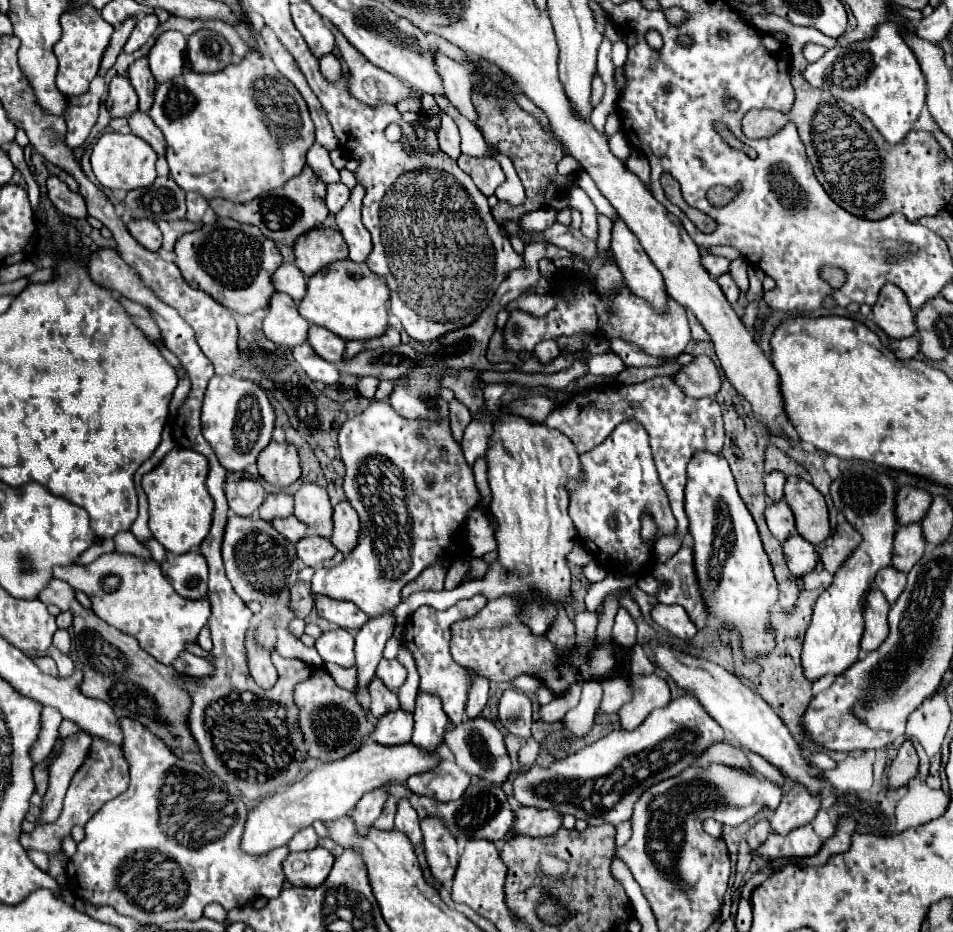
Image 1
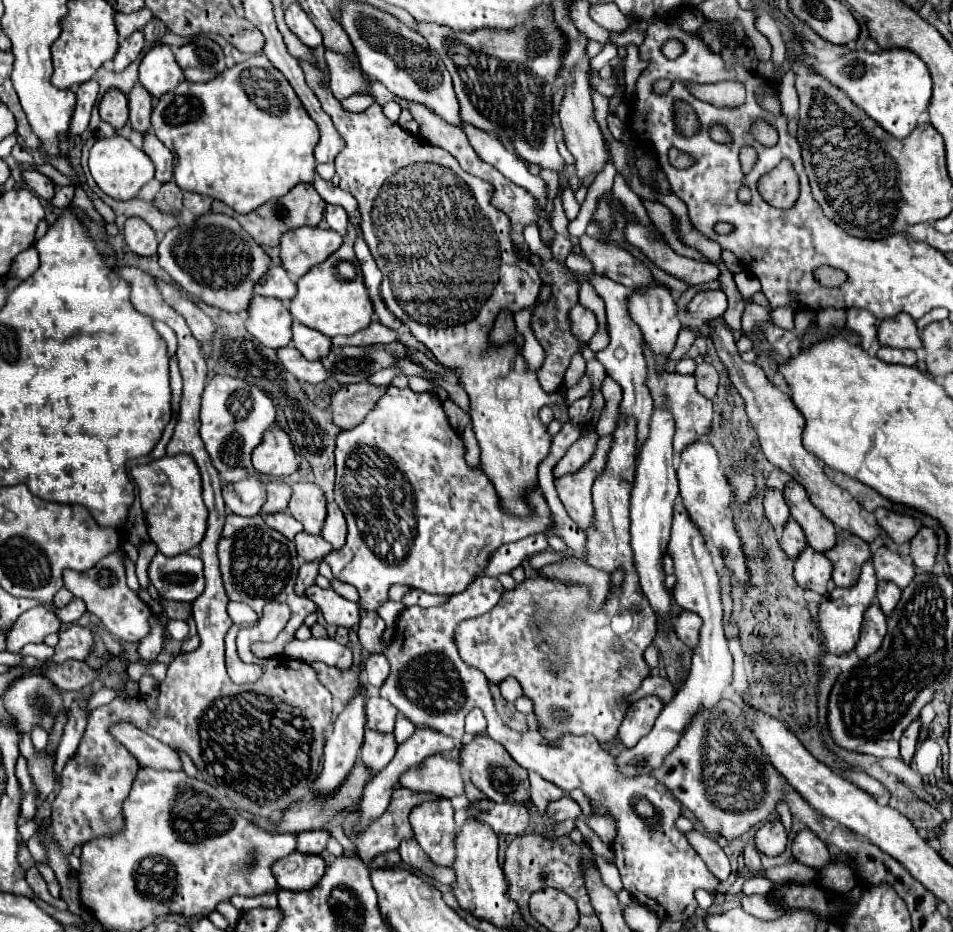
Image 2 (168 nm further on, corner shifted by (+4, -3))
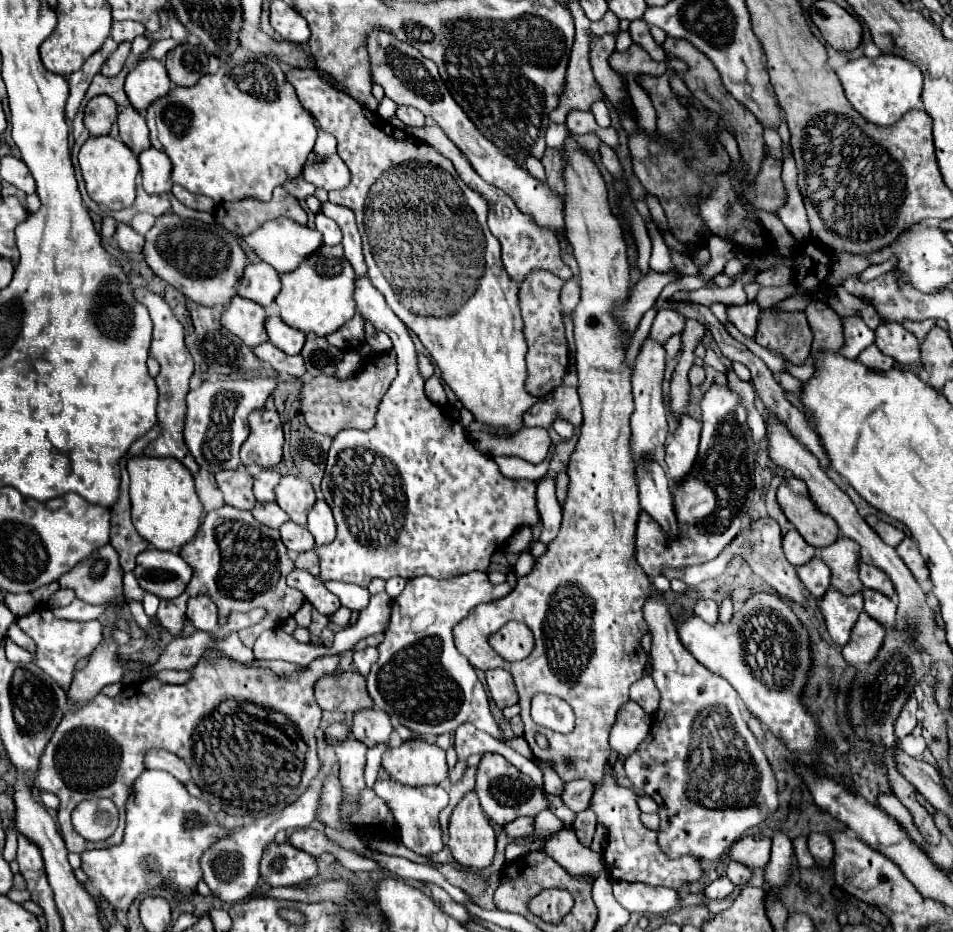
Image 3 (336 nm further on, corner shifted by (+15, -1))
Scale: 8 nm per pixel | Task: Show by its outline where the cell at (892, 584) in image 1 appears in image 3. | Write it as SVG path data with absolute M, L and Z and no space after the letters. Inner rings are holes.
M863 590L863 598L865 598L865 612L875 618L879 624L891 628L895 624L895 610L897 610L897 604L881 594L881 592L873 592L873 590Z

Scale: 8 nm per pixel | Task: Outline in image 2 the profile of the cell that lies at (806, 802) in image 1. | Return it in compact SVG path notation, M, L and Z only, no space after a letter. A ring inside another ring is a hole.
M780 820L776 822L766 822L754 836L754 844L758 848L758 852L766 854L766 856L778 856L784 852L786 844L788 844L788 836L784 832L784 826Z

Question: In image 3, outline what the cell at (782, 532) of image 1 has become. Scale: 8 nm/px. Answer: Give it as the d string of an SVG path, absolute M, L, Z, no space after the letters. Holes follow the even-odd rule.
M789 530L783 536L783 550L785 550L785 558L793 566L801 566L801 564L809 562L815 556L815 548L809 546L797 530Z

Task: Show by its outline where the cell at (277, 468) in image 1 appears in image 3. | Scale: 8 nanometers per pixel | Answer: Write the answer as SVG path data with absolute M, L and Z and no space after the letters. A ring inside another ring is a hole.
M269 398L265 408L249 416L249 438L241 446L241 464L275 468L283 458L283 430L279 414Z

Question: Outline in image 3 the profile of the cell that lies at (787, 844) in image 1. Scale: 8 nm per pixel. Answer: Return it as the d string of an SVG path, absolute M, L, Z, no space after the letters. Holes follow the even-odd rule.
M809 834L807 836L809 854L815 858L819 868L827 868L833 858L833 844L827 834Z

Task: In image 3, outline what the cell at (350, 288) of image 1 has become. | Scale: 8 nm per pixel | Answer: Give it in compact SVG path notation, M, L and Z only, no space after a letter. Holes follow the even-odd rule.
M341 244L337 246L321 246L309 258L301 262L301 266L293 272L281 274L281 292L275 302L279 304L281 318L291 328L301 332L313 332L317 336L327 336L337 332L345 322L349 322L355 314L353 300L353 268L349 268L349 260L345 260Z

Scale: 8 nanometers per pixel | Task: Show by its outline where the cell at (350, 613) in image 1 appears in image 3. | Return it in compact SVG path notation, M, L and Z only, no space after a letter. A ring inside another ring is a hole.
M293 570L289 574L289 586L297 588L299 592L303 592L303 596L313 604L313 608L325 616L331 616L339 610L341 602L335 594L331 594L323 582L319 578L313 578L309 572L305 570Z

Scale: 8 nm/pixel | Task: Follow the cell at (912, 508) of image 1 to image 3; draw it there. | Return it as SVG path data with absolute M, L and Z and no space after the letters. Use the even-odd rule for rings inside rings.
M867 516L865 520L867 520L867 524L881 536L881 540L887 542L889 546L897 546L897 544L905 538L905 532L903 532L901 528L895 528L893 524L879 520L877 516Z

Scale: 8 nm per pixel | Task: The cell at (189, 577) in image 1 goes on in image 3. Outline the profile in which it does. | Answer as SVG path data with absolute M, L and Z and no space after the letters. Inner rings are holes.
M147 548L137 556L133 574L145 592L151 592L163 600L181 596L191 580L191 568L179 554L155 548Z

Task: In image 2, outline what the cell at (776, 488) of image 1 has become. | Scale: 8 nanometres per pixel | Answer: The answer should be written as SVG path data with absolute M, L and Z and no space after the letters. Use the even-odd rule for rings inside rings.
M766 490L766 498L764 498L764 516L770 522L772 528L784 528L788 524L790 512L788 506L784 502L782 494L776 494L776 490Z

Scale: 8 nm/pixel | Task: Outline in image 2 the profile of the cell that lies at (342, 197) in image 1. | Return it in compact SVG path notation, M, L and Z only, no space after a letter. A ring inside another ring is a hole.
M326 206L326 222L328 222L328 226L332 230L346 236L346 232L348 232L348 216L344 214L344 210L340 210L338 206Z

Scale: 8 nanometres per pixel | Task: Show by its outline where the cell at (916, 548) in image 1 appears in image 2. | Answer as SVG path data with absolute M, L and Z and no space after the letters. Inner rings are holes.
M880 546L878 550L874 550L872 566L876 570L878 580L890 580L900 590L904 590L914 578L914 568L910 564L906 564L900 558L900 552L892 546Z

